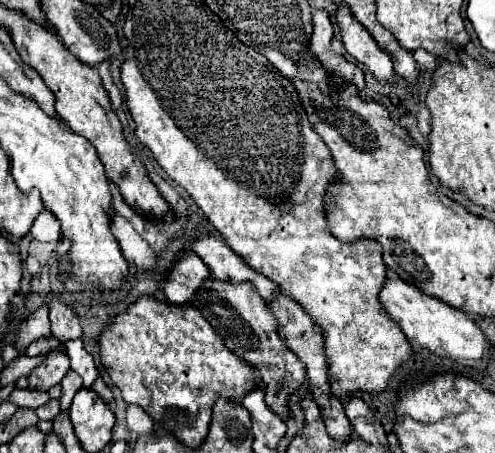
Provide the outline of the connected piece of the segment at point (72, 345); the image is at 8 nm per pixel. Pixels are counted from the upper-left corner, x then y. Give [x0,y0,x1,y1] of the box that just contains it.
[66,339,98,389]

